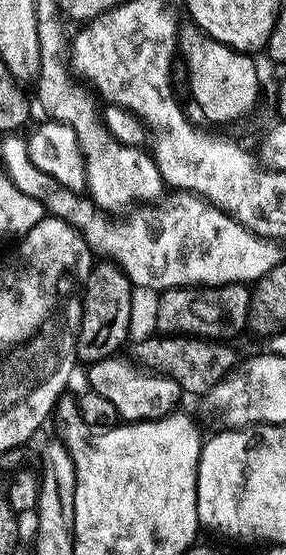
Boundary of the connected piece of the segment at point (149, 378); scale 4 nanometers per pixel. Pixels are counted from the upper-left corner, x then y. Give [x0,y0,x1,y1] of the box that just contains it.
[86,356,182,423]

